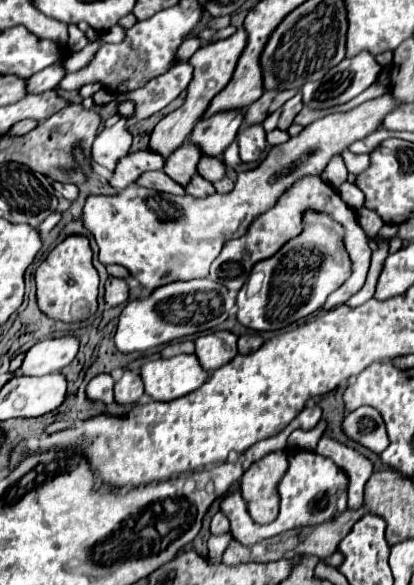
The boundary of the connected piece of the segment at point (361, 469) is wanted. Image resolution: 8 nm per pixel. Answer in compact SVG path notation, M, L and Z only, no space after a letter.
M326 435L320 437L316 451L320 455L328 455L330 459L334 459L334 463L348 473L348 477L350 477L348 509L352 509L352 511L360 509L364 503L364 487L366 487L370 475L374 473L374 463L368 457L364 457L360 451L356 451L332 437L326 437Z

